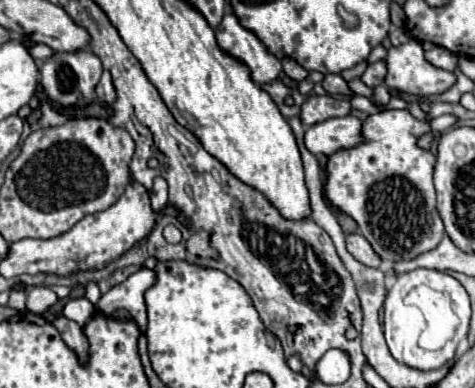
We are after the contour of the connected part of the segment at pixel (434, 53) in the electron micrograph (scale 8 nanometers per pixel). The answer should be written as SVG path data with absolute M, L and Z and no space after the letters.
M434 47L432 51L426 51L426 59L428 59L428 63L432 63L434 67L440 67L444 71L454 71L456 61L458 61L458 57L444 47Z

